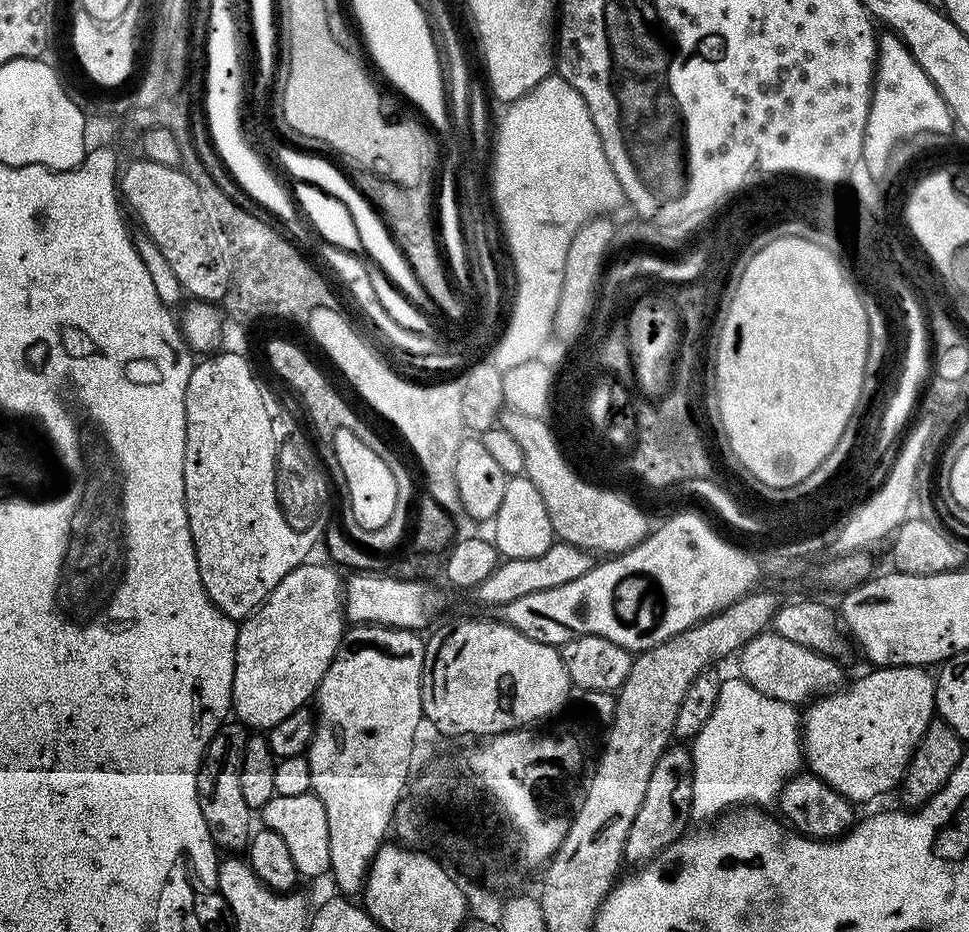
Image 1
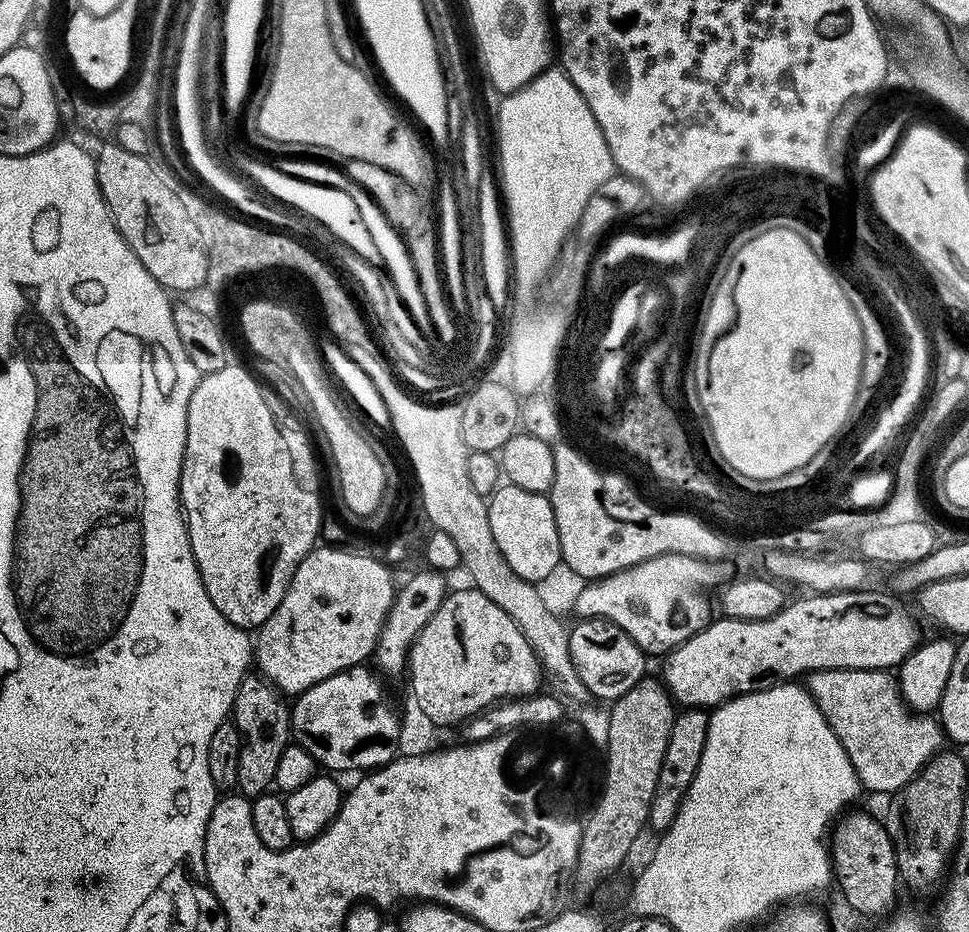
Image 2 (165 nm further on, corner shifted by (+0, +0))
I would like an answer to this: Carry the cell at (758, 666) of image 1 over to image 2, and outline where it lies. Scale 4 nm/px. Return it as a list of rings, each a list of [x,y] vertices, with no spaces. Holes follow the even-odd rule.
[[[878,668],[818,670],[807,673],[806,687],[830,730],[834,730],[838,742],[842,742],[842,750],[846,750],[854,774],[858,774],[861,789],[895,794],[945,747],[946,737],[939,719],[913,712],[891,671]]]

